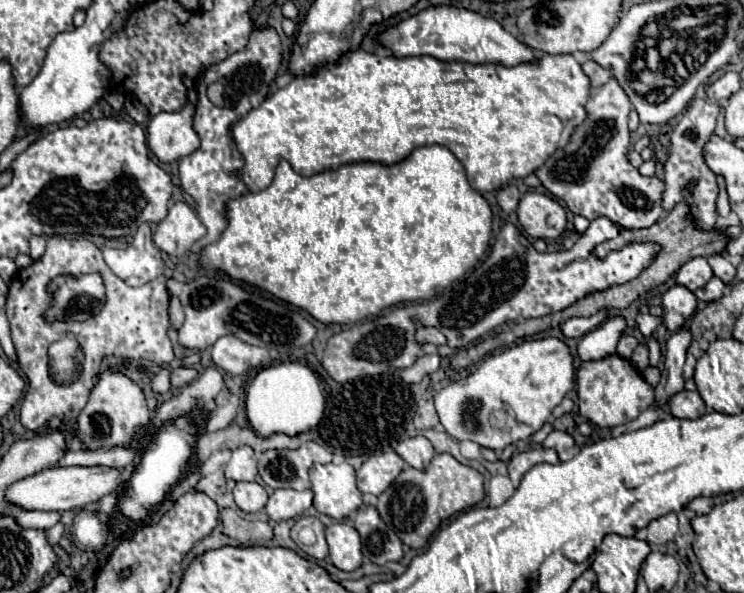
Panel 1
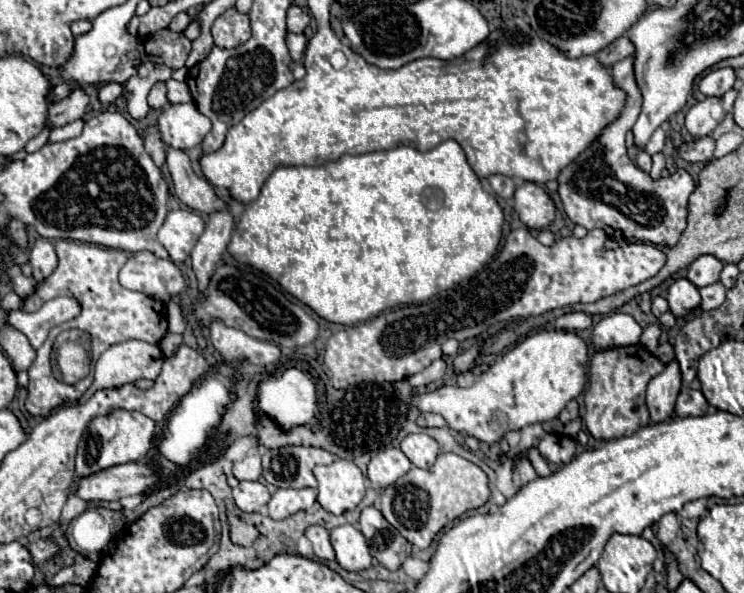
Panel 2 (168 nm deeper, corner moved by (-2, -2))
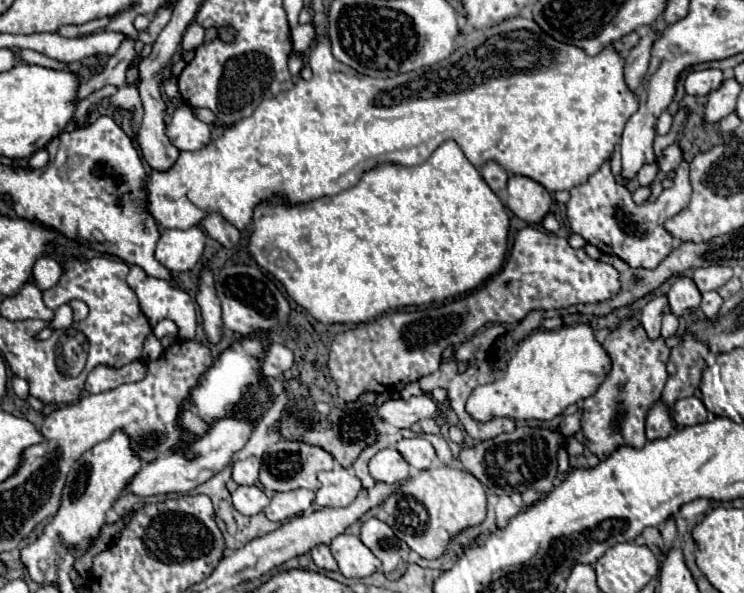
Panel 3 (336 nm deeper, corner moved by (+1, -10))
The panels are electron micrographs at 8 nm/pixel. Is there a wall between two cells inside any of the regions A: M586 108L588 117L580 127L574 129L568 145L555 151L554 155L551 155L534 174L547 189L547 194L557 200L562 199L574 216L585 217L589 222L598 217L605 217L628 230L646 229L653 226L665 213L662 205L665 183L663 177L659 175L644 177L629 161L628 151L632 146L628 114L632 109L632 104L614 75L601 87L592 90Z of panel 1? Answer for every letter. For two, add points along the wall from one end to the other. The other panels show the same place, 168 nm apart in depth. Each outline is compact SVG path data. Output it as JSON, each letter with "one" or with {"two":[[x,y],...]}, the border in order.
{"A":"one"}

